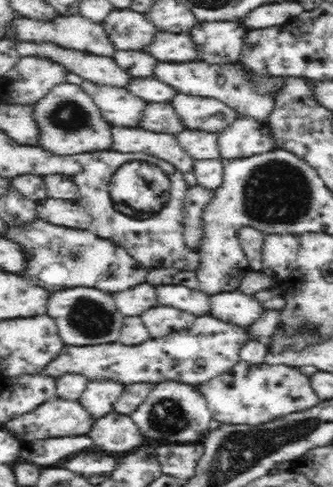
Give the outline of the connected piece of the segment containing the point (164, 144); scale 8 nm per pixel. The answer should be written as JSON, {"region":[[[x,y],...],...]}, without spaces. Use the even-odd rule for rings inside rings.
{"region":[[[113,126],[112,139],[114,139],[112,151],[146,152],[148,155],[170,162],[180,172],[193,170],[195,159],[182,149],[175,134],[148,130],[142,126],[136,128]]]}

